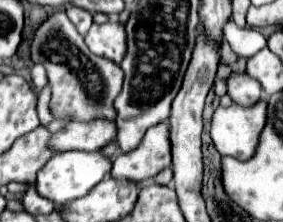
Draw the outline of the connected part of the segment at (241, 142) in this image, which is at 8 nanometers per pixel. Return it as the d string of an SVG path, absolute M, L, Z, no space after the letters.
M260 101L256 107L240 107L232 103L230 107L218 107L212 117L212 141L220 155L230 155L236 159L250 159L256 151L256 143L260 139L260 131L266 123L266 103Z

